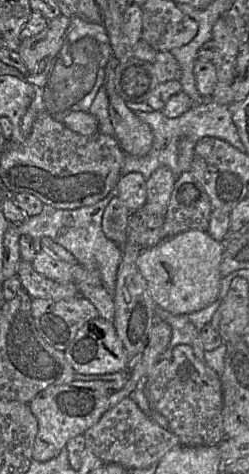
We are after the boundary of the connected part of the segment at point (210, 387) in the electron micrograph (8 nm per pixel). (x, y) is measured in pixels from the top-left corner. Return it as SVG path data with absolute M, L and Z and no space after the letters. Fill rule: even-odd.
M191 345L172 349L172 359L161 358L145 377L149 402L163 415L184 446L219 446L226 438L223 427L223 391L220 374L198 359Z

